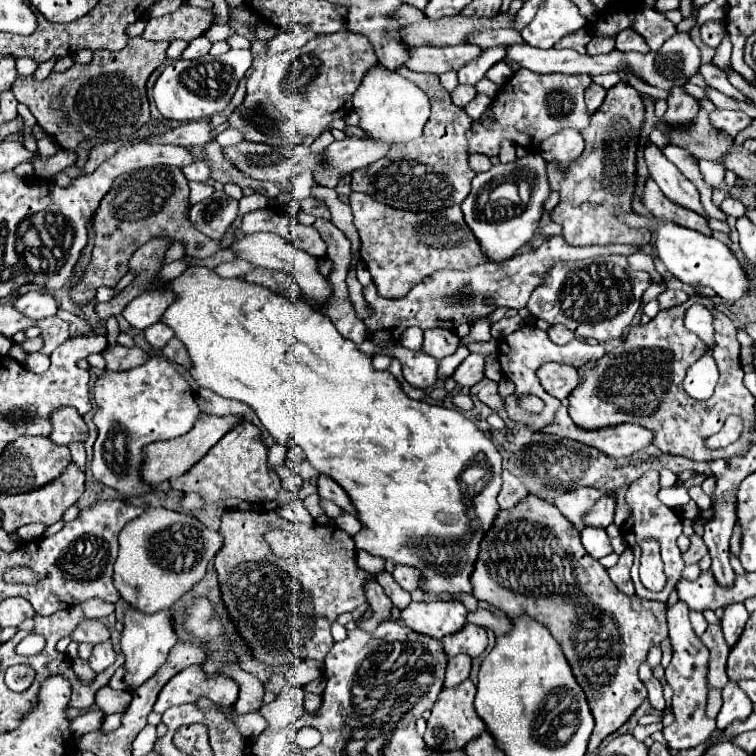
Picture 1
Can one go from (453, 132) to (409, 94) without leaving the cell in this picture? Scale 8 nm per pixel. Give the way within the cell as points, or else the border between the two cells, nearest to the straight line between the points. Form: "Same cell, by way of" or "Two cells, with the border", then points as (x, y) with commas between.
Two cells, with the border (418, 138), (423, 134), (425, 123), (429, 120), (431, 104), (427, 94), (422, 89), (419, 89), (415, 83), (399, 75), (396, 71)

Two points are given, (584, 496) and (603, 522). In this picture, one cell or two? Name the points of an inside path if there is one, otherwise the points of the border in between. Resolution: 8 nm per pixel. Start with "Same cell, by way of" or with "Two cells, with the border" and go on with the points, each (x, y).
Two cells, with the border (584, 528), (582, 522), (583, 515), (601, 497), (613, 496)

